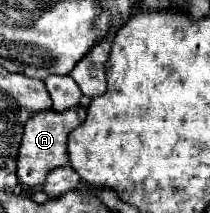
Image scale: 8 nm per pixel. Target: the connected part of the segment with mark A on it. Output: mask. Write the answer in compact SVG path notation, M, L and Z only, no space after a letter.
M82 107L82 117L80 117L80 109L70 109L70 111L38 111L24 127L24 135L22 135L22 143L18 149L18 179L20 183L28 185L28 187L36 187L42 185L48 177L48 173L56 167L68 165L68 133L72 129L76 129L82 121L86 119L86 109Z

